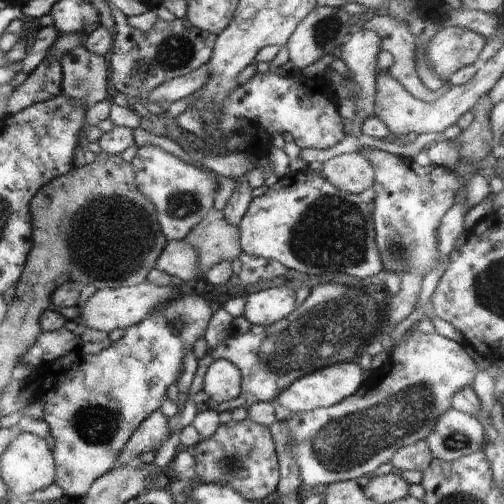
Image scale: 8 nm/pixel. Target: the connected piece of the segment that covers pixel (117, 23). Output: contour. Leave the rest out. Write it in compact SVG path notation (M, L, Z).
M112 9L112 17L113 44L107 57L112 68L110 80L128 101L145 101L146 94L156 86L189 74L210 61L216 35L195 28L185 18L173 21L157 18L151 29L141 32L129 26L127 17L120 10Z

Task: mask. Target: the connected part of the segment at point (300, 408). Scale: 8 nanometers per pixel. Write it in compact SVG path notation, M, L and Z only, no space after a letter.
M356 360L335 363L292 382L288 388L284 388L280 392L280 396L276 398L273 404L285 406L292 412L311 412L315 409L332 407L347 399L348 396L355 394L365 379L364 370L357 364Z

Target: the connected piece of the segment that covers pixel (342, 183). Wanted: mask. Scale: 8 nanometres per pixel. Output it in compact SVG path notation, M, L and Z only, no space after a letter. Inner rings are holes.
M363 152L340 154L323 165L320 176L340 191L360 195L375 184L374 168Z

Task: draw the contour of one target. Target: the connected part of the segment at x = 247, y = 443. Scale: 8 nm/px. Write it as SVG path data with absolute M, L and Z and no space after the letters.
M252 420L222 424L208 438L194 445L195 472L203 484L226 484L248 500L262 501L277 490L279 463L269 428Z

